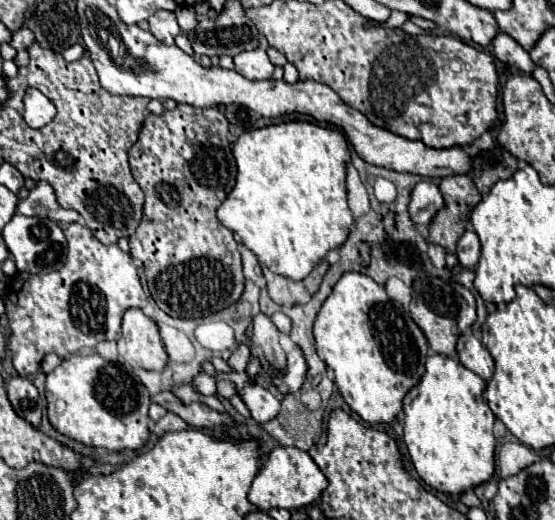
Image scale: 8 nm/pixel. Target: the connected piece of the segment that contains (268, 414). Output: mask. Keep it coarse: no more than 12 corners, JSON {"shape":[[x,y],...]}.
{"shape":[[246,370],[228,374],[256,422],[280,410],[270,390],[252,382]]}

